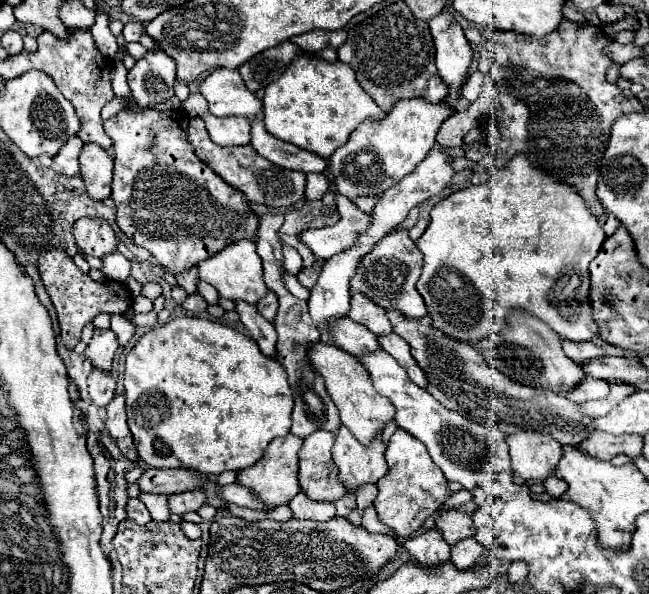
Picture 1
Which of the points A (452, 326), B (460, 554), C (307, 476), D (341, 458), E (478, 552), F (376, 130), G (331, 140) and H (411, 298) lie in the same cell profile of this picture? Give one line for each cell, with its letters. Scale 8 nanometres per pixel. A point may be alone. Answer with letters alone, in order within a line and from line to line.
A
B E
C
D
F
G
H

